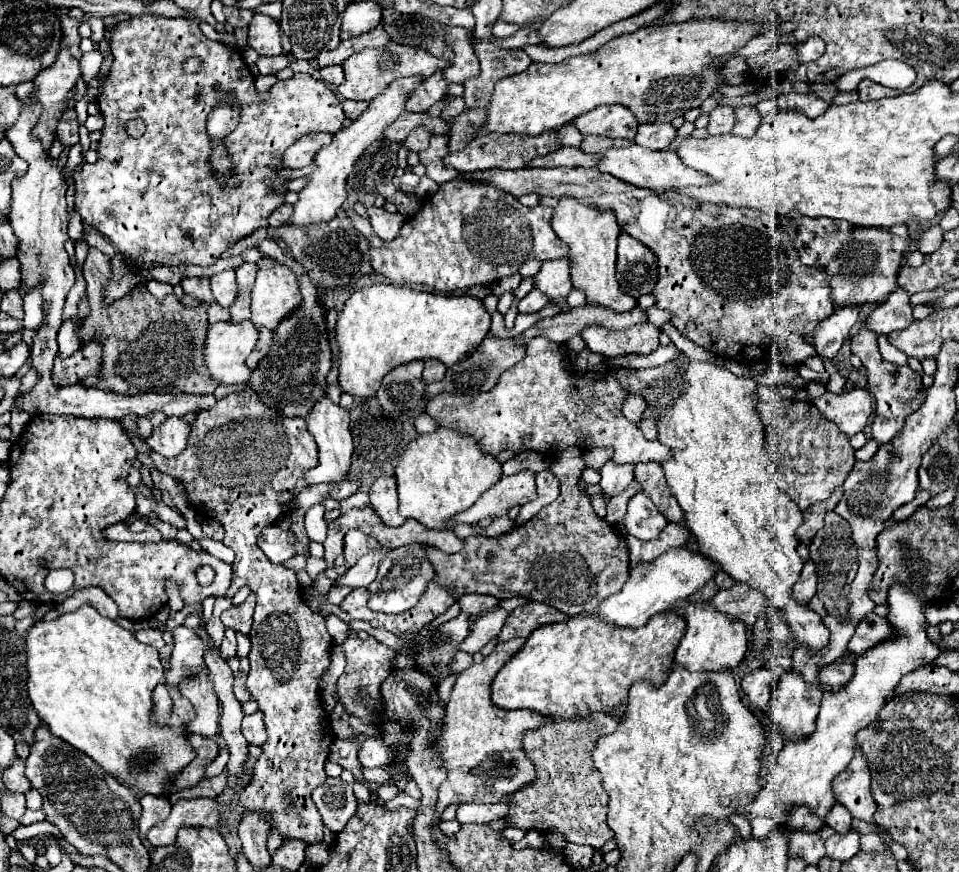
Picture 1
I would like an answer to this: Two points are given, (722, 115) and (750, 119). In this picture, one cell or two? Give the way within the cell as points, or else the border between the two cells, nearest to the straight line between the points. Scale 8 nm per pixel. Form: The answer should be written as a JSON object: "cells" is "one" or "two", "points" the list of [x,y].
{"cells":"two","points":[[731,133],[731,130],[733,129],[733,126],[736,122],[736,108]]}

